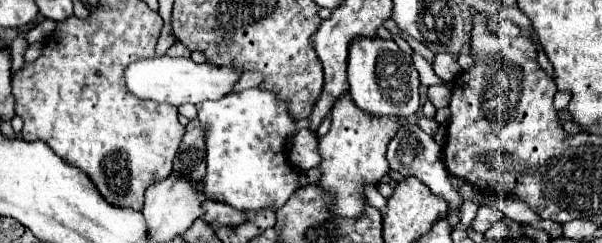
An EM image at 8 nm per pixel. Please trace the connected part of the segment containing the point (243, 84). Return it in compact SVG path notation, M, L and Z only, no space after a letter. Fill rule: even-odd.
M245 71L239 81L233 85L233 91L243 91L243 89L251 89L251 87L257 87L261 83L261 75L259 73L253 73L253 71Z

